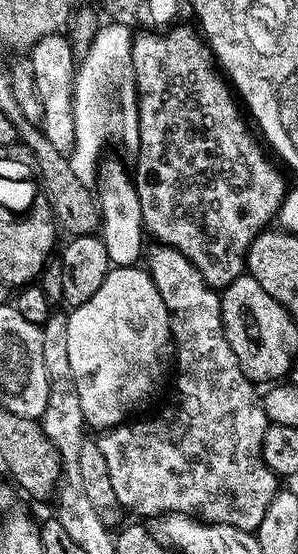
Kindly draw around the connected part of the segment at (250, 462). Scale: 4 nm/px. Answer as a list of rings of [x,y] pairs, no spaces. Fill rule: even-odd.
[[[155,243],[154,249],[147,251],[144,256],[144,267],[149,272],[152,282],[156,282],[156,290],[160,290],[160,298],[164,298],[164,306],[170,315],[170,338],[172,341],[172,368],[174,364],[174,397],[171,398],[170,404],[166,404],[159,410],[155,416],[150,416],[147,420],[131,419],[124,424],[118,424],[114,428],[107,428],[101,433],[102,437],[97,437],[96,443],[100,446],[100,454],[104,454],[108,474],[112,481],[112,487],[116,498],[120,498],[123,509],[139,512],[142,516],[157,518],[167,512],[181,512],[184,516],[192,516],[196,520],[201,520],[208,524],[227,524],[236,526],[245,532],[254,532],[259,524],[260,518],[264,516],[264,510],[272,502],[272,498],[280,491],[280,477],[264,462],[262,457],[262,443],[266,433],[268,423],[265,410],[262,408],[260,392],[254,388],[255,381],[249,380],[240,370],[240,362],[236,354],[232,354],[232,346],[226,337],[226,331],[222,325],[222,298],[215,289],[204,282],[200,270],[184,258],[175,248],[170,248],[167,244]]]

